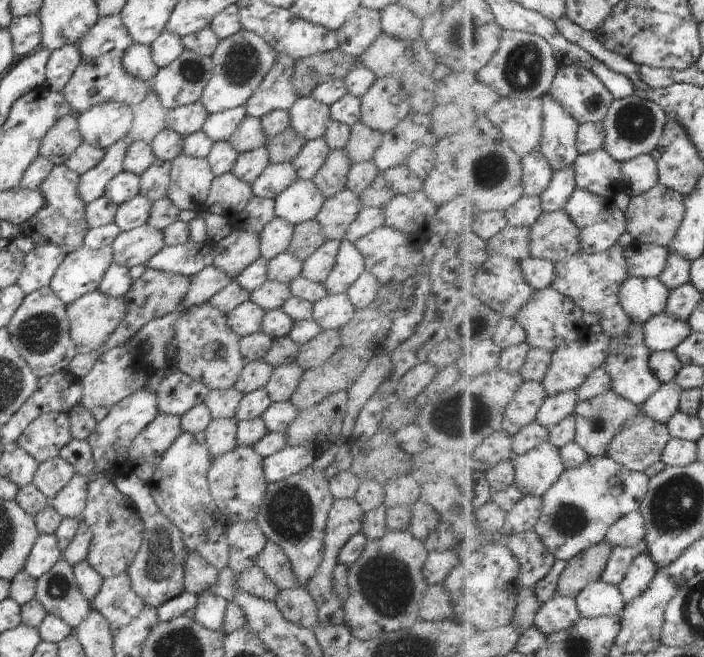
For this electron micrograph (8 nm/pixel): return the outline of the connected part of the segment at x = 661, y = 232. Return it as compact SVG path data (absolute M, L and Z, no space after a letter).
M658 183L652 190L639 194L631 199L626 213L628 231L634 240L644 244L660 244L660 246L670 246L676 240L676 234L686 218L685 196L676 192L673 188L668 188L665 184Z

